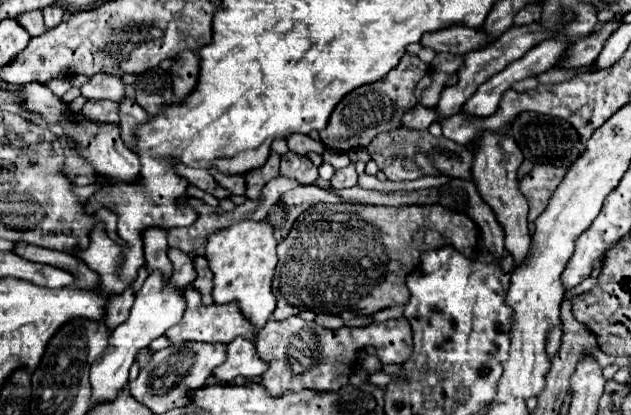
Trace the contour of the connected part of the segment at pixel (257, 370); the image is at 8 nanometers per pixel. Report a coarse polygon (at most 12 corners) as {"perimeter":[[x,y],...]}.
{"perimeter":[[247,338],[227,344],[227,360],[213,370],[219,382],[263,376],[267,362]]}

